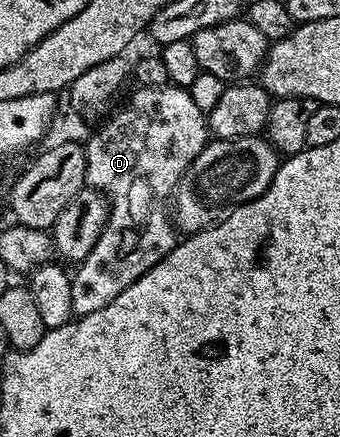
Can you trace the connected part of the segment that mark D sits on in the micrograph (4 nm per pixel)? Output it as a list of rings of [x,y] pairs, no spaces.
[[[171,84],[146,89],[137,87],[134,90],[133,98],[110,121],[102,120],[102,125],[83,145],[86,186],[104,193],[109,200],[110,210],[105,230],[99,235],[99,243],[95,243],[91,255],[87,255],[87,259],[76,266],[77,273],[75,269],[72,274],[71,307],[77,317],[91,315],[91,311],[103,311],[103,307],[107,307],[115,295],[127,291],[131,283],[151,271],[155,263],[162,261],[177,246],[179,233],[166,212],[167,202],[181,182],[182,175],[189,170],[189,164],[196,159],[199,151],[203,151],[211,137],[207,113],[195,105],[189,90]]]

